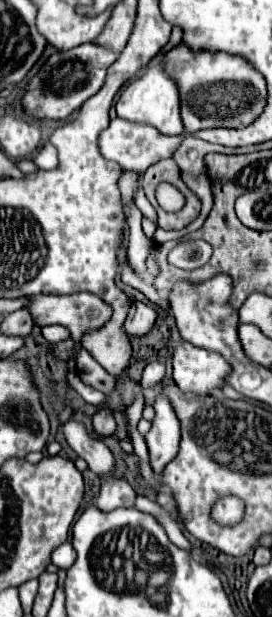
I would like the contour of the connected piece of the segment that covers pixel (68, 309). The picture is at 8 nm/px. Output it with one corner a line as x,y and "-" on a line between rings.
80,292
80,294
70,294
70,296
46,296
46,294
34,294
34,296
22,296
22,300
26,302
24,308
30,310
32,318
36,316
36,324
34,326
46,326
46,324
62,324
70,330
72,340
76,342
76,350
80,350
80,336
86,330
94,330
100,328
108,318
110,318
110,306
106,306
98,296
88,294
88,292

